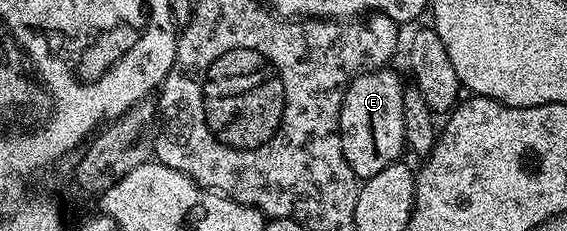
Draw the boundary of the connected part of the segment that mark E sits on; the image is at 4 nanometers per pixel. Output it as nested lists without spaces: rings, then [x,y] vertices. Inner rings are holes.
[[[391,67],[364,71],[354,77],[341,103],[339,138],[341,151],[355,172],[356,177],[366,179],[396,164],[405,153],[405,124],[402,119],[402,95],[405,88],[400,74]]]

